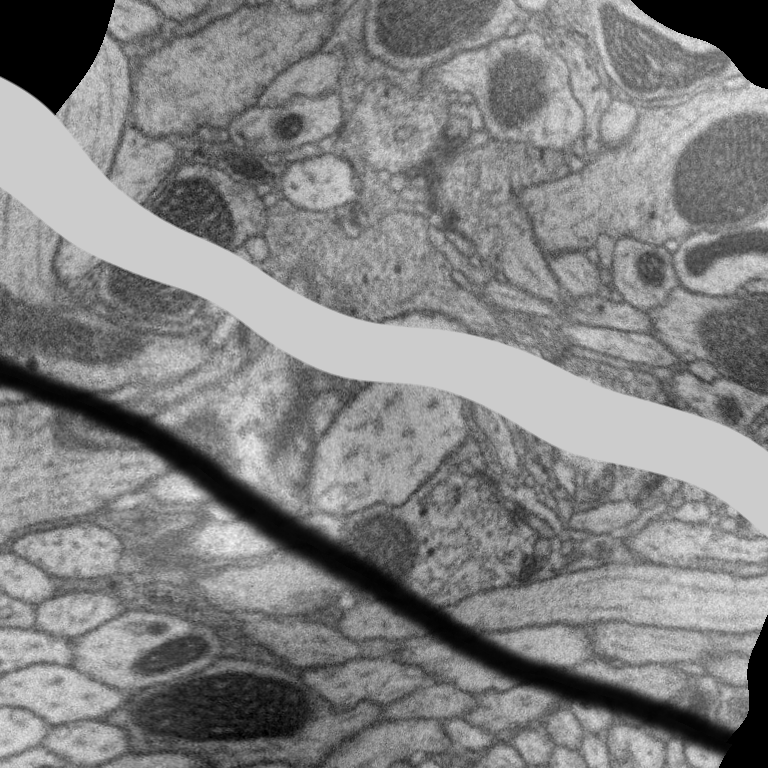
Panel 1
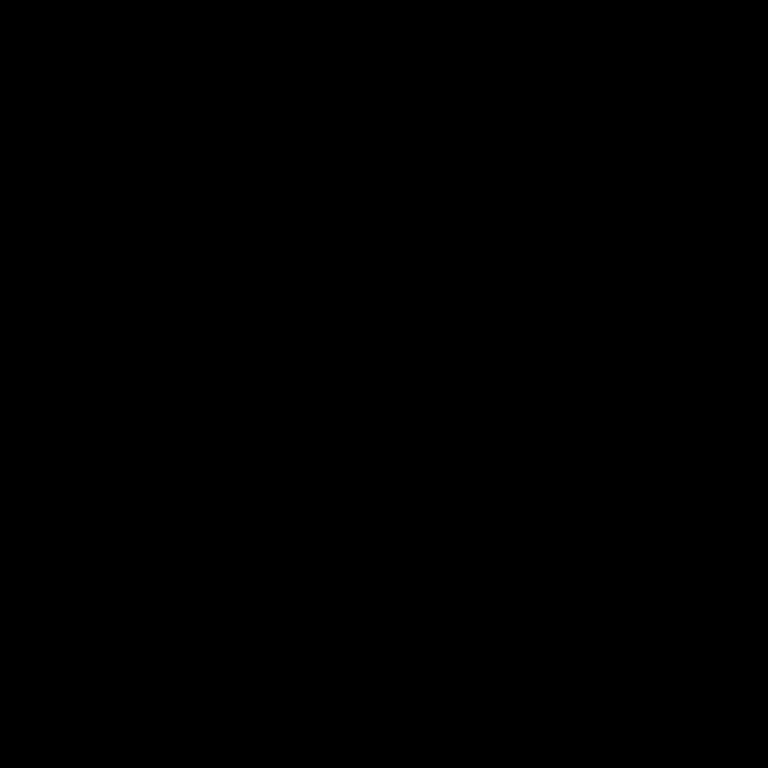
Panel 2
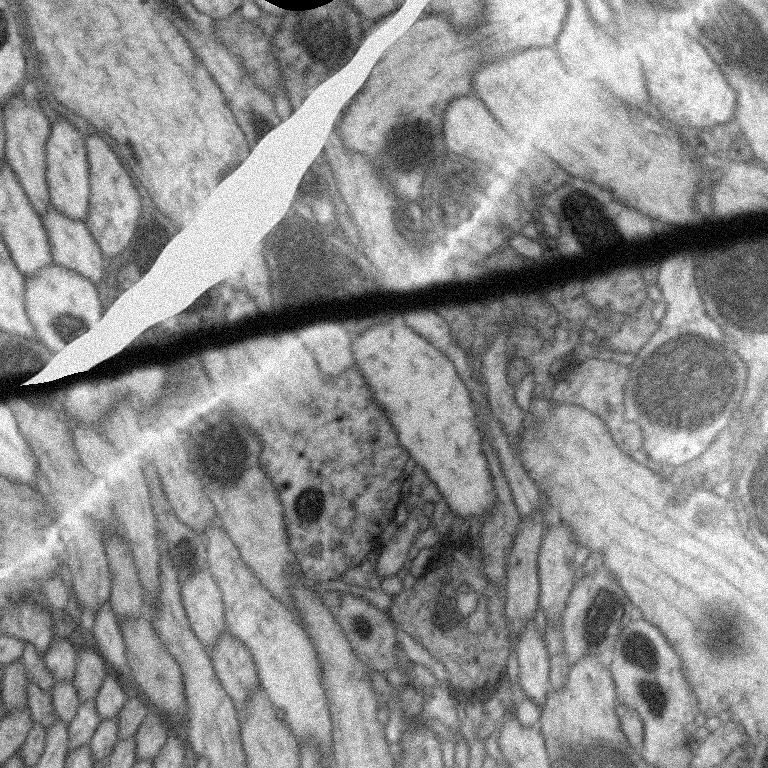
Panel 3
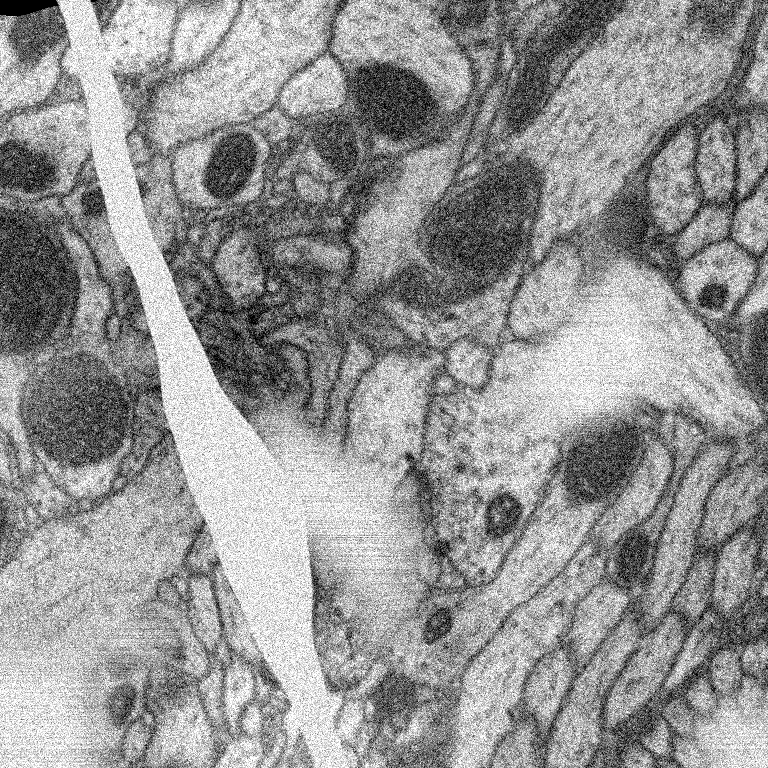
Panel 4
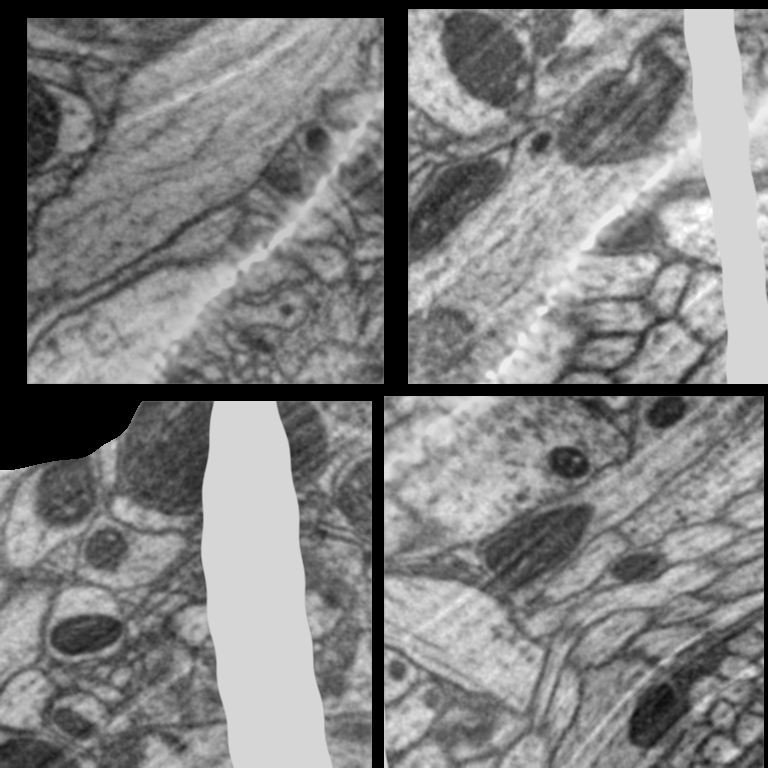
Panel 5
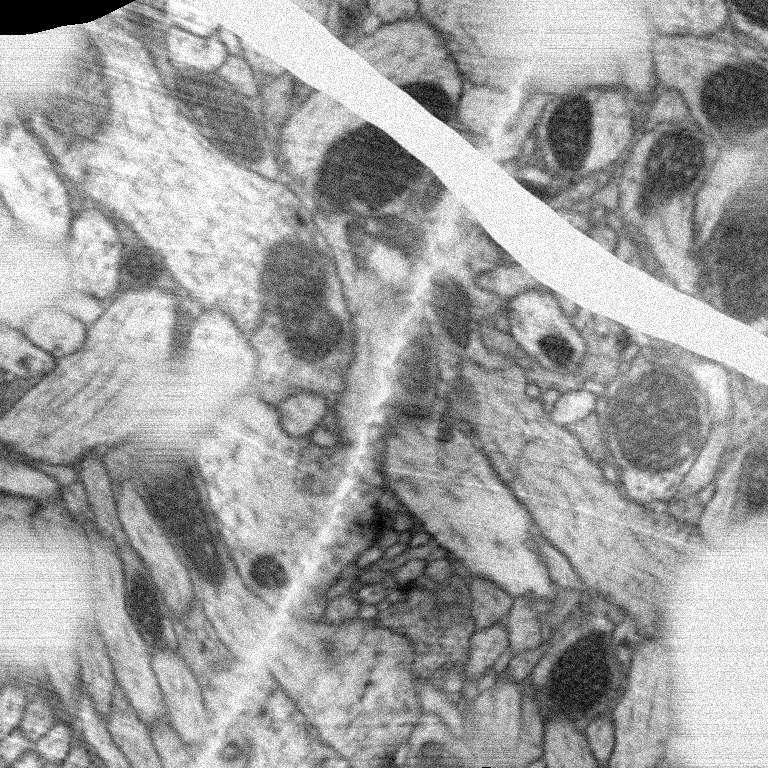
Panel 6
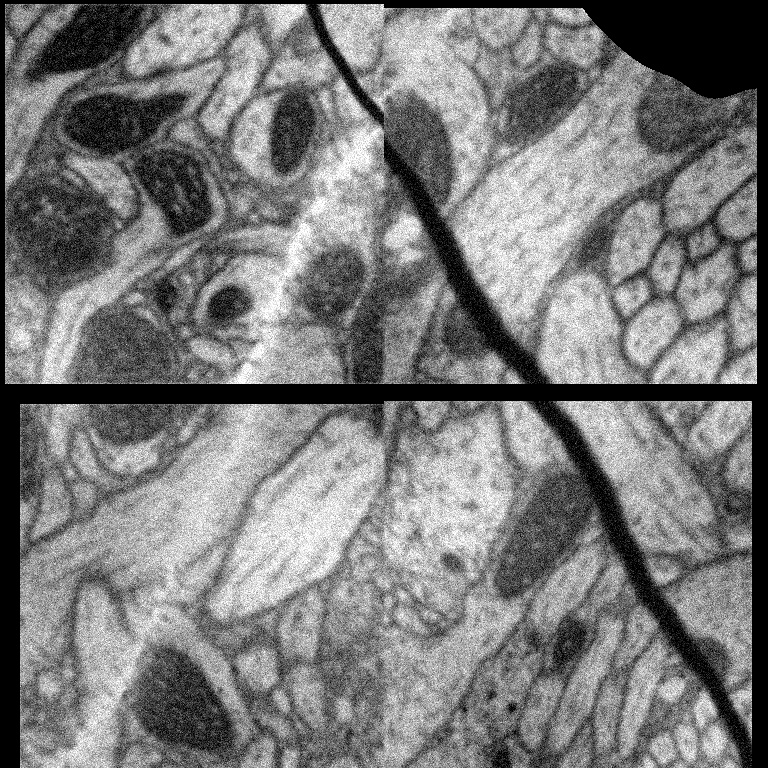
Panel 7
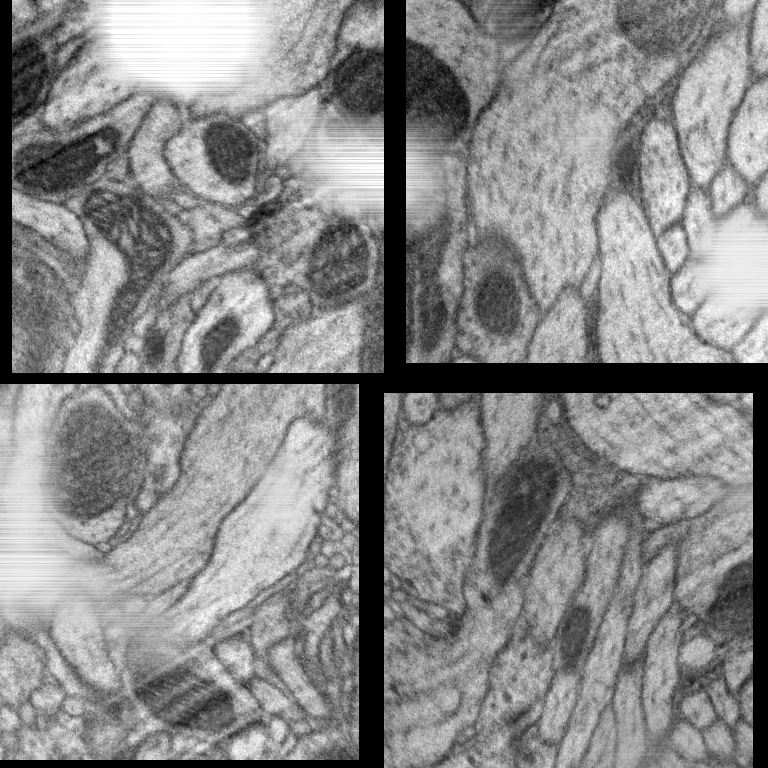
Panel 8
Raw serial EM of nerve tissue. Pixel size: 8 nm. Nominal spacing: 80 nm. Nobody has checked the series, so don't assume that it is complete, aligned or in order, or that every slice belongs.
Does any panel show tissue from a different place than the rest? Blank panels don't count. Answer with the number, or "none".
none

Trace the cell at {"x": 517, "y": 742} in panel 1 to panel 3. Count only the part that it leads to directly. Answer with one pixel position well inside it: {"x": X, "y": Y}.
{"x": 110, "y": 701}

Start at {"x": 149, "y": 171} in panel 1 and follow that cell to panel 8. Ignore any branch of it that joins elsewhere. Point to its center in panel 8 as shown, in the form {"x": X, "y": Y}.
{"x": 291, "y": 118}

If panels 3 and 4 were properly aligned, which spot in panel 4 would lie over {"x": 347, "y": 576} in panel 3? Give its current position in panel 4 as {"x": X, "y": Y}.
{"x": 458, "y": 578}

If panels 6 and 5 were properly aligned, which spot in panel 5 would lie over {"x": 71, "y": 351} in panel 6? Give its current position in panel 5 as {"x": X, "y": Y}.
{"x": 406, "y": 655}

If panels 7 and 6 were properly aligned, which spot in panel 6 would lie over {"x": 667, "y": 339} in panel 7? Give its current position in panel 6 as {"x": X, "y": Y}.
{"x": 44, "y": 342}

